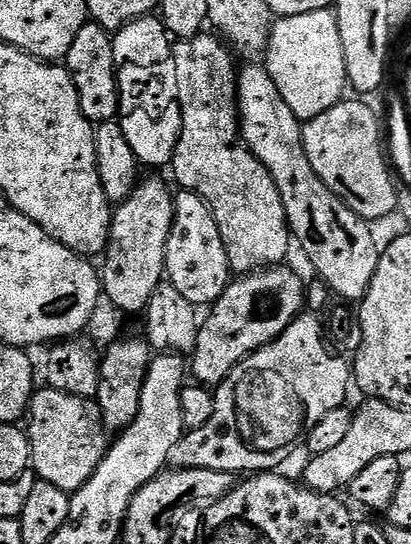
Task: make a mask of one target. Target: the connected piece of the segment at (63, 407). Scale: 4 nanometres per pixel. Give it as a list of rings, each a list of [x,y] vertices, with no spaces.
[[[42,387],[30,398],[28,420],[24,425],[30,446],[32,447],[31,466],[41,480],[52,483],[52,487],[60,487],[60,491],[73,495],[96,471],[96,467],[104,459],[108,448],[108,430],[102,421],[98,404],[89,397],[77,397],[61,393],[49,387]]]

